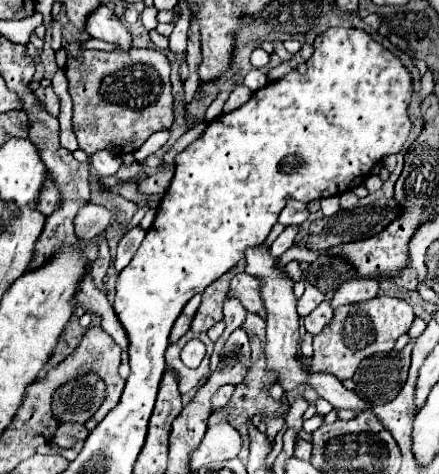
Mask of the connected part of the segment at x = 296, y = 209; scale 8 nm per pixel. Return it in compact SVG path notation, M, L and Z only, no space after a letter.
M290 200L288 206L280 212L280 218L278 222L284 224L284 226L290 226L290 224L302 224L304 220L308 220L310 212L306 208L304 202L296 202L296 200Z

